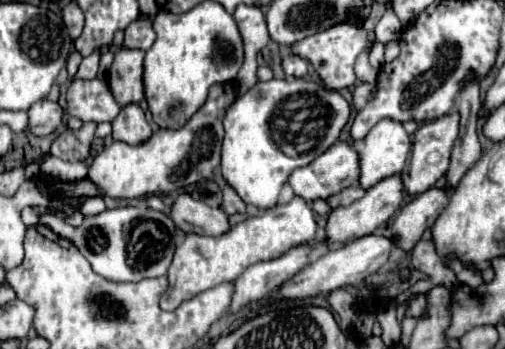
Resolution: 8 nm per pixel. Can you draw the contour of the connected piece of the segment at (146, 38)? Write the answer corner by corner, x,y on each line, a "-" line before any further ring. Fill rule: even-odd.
136,19
130,23
124,31
124,43
122,49
142,49
148,51
156,39
156,33
152,29
150,19

